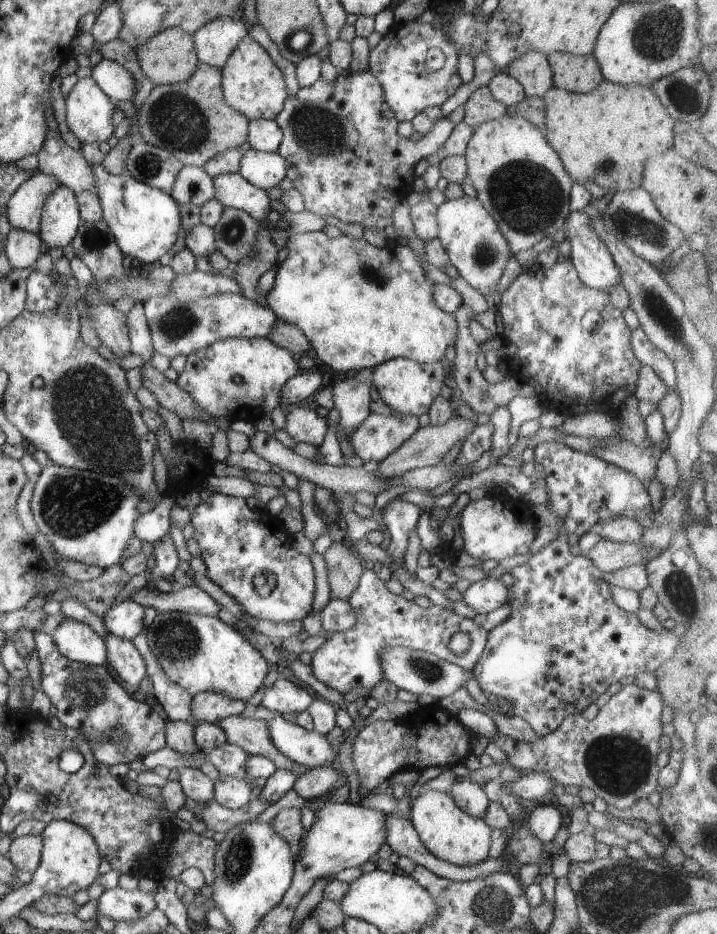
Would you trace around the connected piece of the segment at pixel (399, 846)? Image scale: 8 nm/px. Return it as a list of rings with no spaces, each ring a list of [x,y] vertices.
[[[396,814],[387,815],[387,844],[390,846],[393,852],[399,854],[400,857],[407,857],[412,861],[425,867],[427,870],[434,872],[437,876],[443,877],[444,879],[449,879],[452,881],[472,881],[478,878],[488,877],[495,873],[506,873],[506,872],[516,872],[516,865],[510,863],[510,859],[506,858],[506,854],[503,853],[499,858],[490,858],[489,856],[482,860],[480,863],[475,863],[474,865],[454,865],[437,858],[432,855],[426,849],[426,846],[420,841],[416,830],[412,827],[409,820],[404,820]]]

